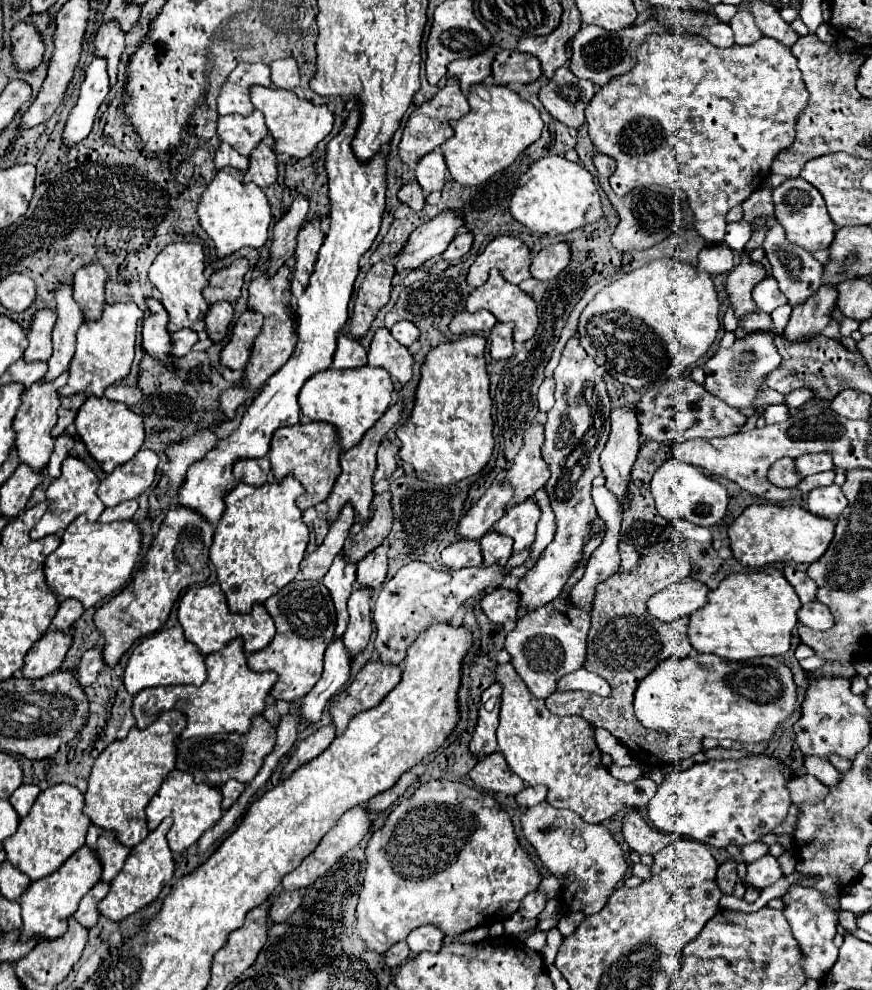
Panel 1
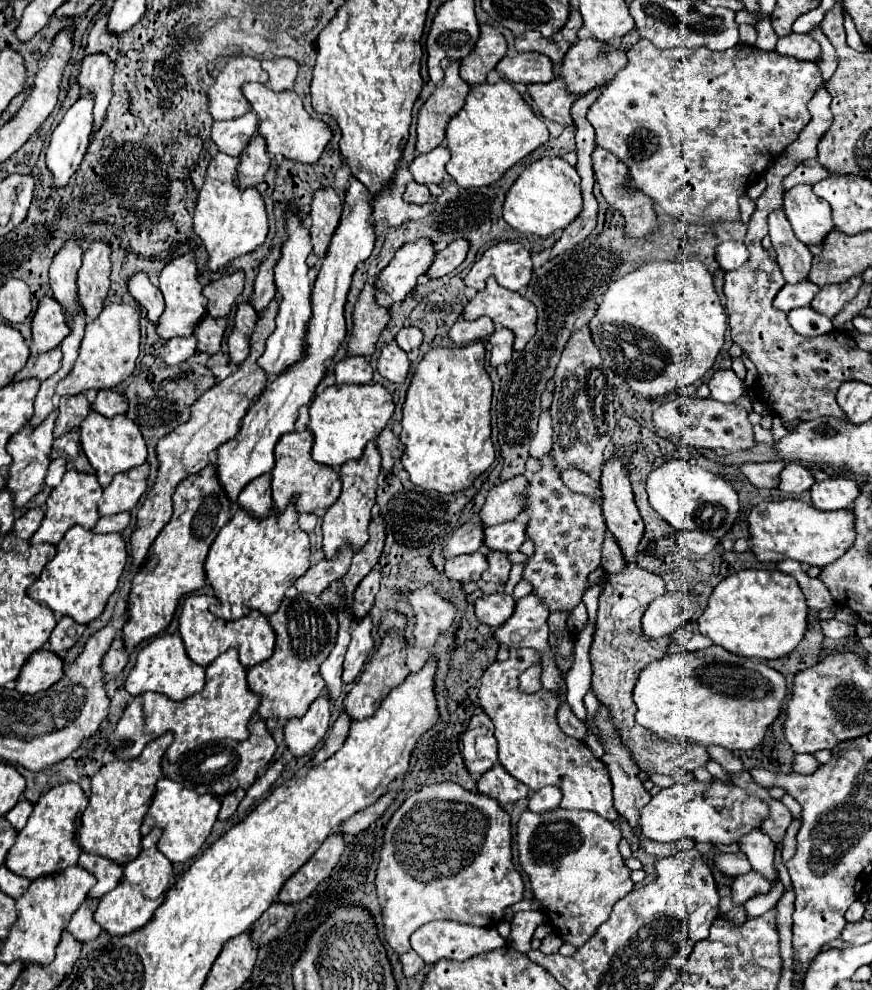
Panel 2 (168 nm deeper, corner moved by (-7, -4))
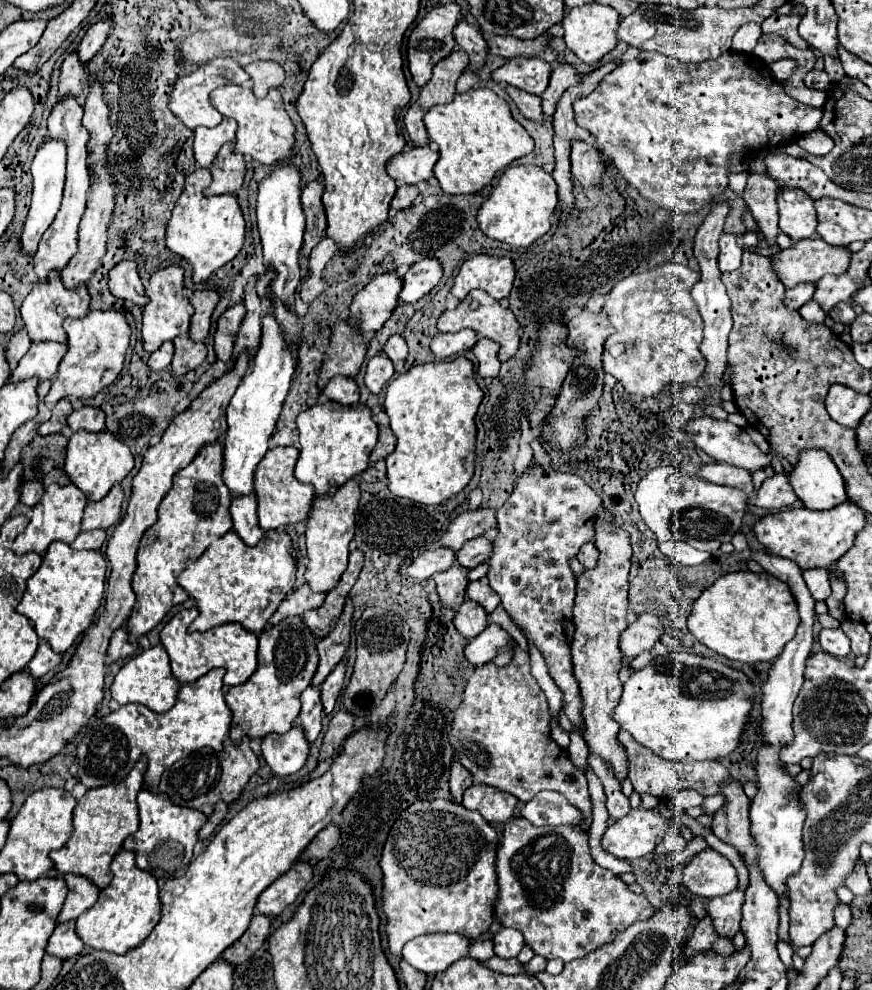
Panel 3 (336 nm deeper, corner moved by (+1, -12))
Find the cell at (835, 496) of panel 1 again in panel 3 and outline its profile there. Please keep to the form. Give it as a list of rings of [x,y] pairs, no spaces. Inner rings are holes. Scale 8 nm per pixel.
[[[804,449],[788,473],[788,481],[808,509],[824,511],[848,499],[838,467],[822,449]]]

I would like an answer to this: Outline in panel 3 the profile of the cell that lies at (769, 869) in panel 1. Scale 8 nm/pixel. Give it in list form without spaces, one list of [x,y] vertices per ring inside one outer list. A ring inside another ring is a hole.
[[[734,889],[730,895],[708,901],[706,915],[712,919],[716,935],[732,939],[738,933],[742,905],[744,905],[744,893],[740,889]]]

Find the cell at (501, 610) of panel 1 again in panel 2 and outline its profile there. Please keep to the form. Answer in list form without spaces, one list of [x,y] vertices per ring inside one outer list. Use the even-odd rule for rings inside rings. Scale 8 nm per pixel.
[[[494,593],[494,595],[482,595],[476,605],[476,617],[490,625],[492,629],[498,629],[512,617],[514,611],[514,597],[508,593]]]

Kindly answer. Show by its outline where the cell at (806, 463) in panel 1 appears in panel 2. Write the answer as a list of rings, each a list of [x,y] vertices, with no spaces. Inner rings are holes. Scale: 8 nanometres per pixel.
[[[788,463],[780,473],[780,487],[786,493],[802,493],[814,485],[814,475],[808,467],[800,463]]]

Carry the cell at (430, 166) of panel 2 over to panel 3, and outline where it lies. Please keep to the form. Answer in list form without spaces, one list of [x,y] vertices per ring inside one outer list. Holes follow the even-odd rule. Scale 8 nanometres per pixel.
[[[430,145],[412,147],[392,157],[386,163],[388,165],[386,169],[394,181],[418,185],[420,181],[426,181],[428,177],[432,177],[432,167],[436,165],[436,159],[438,159],[438,151],[432,149]]]

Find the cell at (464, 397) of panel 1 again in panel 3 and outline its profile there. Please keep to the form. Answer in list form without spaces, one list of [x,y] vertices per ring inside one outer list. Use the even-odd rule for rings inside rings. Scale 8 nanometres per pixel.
[[[464,355],[452,361],[424,363],[398,375],[386,389],[384,411],[390,417],[390,427],[398,439],[394,453],[386,457],[388,467],[388,489],[396,497],[406,497],[422,505],[440,505],[442,501],[460,493],[474,475],[474,443],[476,425],[474,417],[482,401],[482,391],[474,381],[472,361]]]

